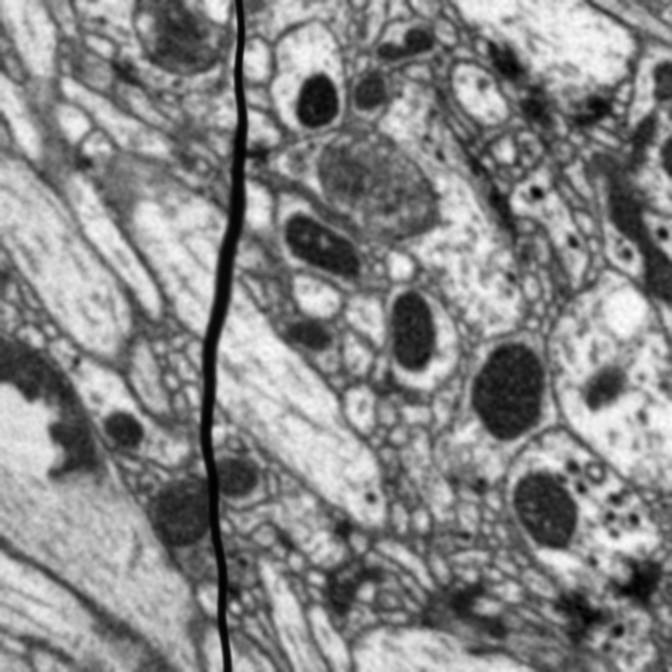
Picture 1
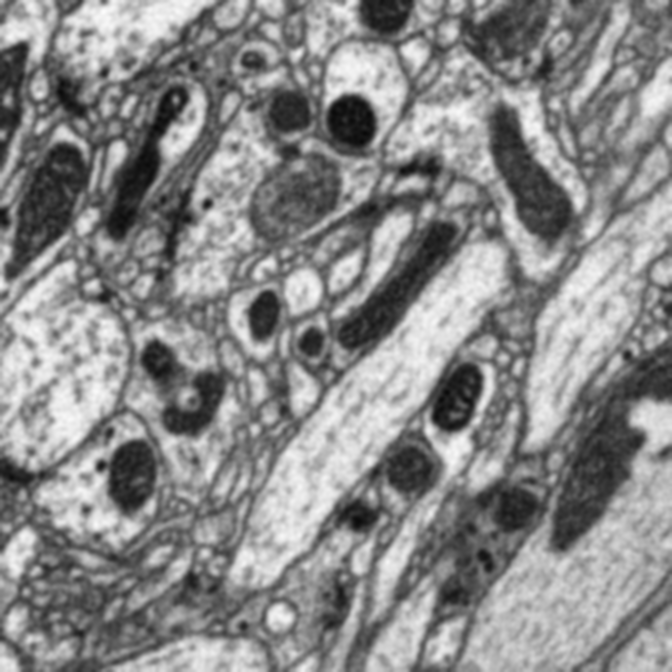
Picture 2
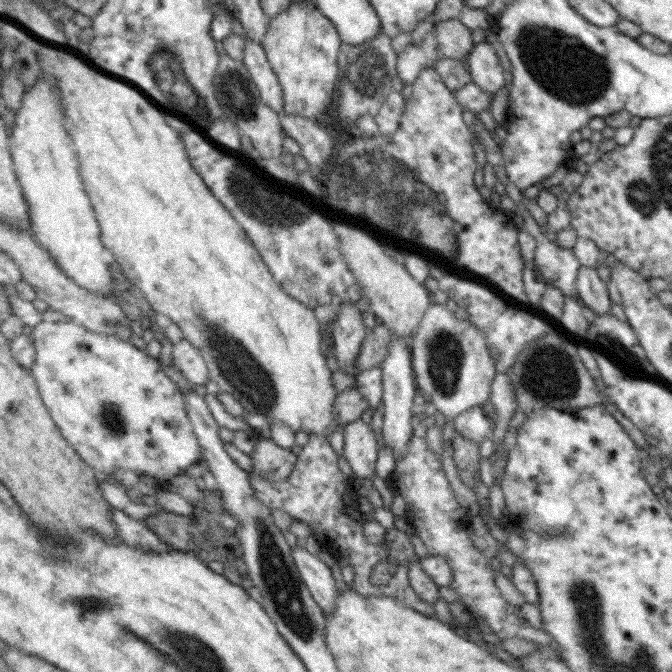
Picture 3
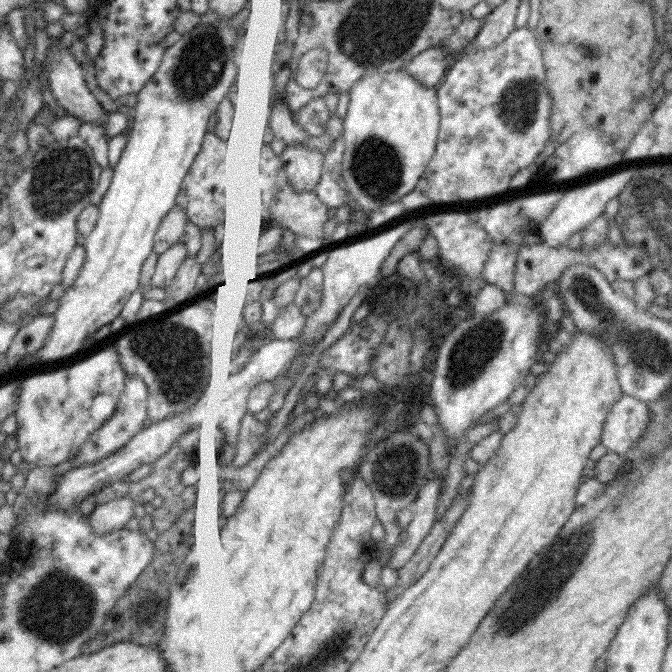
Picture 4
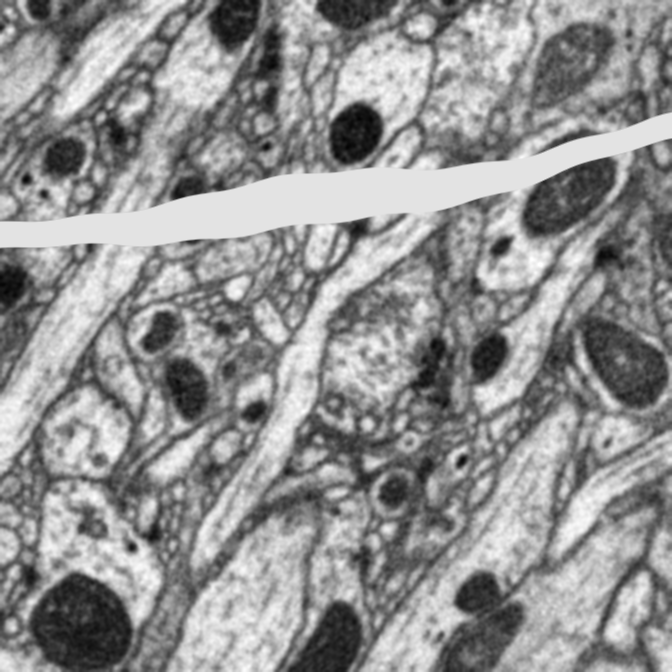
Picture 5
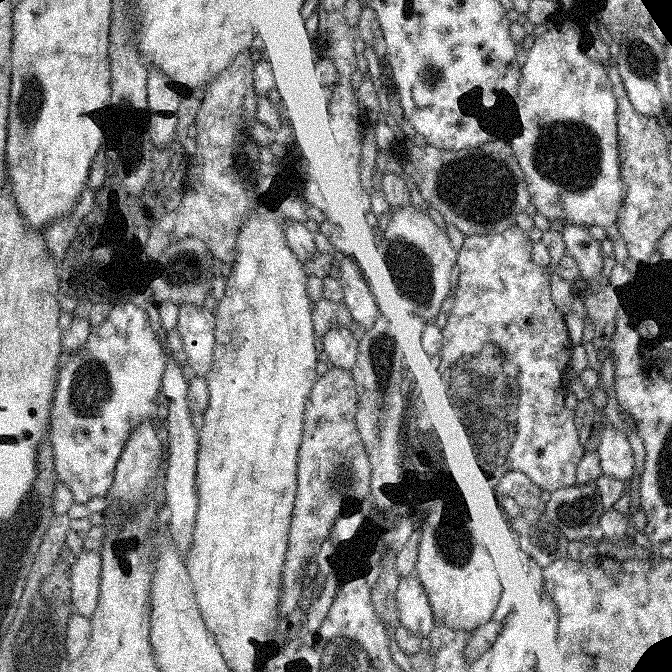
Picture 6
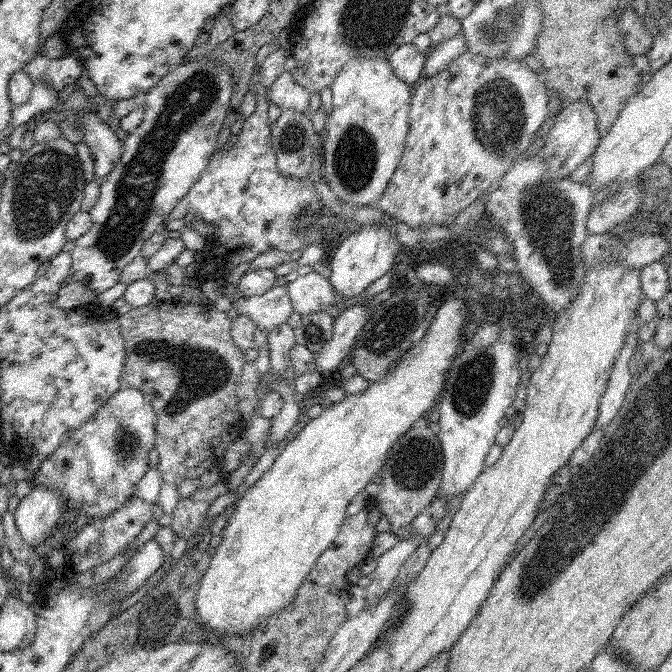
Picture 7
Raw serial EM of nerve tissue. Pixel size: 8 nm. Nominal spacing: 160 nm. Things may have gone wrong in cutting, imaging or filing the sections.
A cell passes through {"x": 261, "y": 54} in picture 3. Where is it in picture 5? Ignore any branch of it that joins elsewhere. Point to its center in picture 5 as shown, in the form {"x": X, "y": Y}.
{"x": 423, "y": 27}

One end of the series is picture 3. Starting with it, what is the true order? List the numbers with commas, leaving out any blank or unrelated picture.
3, 6, 1, 2, 7, 4, 5

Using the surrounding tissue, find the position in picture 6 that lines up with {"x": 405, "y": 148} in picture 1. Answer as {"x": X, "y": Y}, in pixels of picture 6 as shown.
{"x": 511, "y": 429}

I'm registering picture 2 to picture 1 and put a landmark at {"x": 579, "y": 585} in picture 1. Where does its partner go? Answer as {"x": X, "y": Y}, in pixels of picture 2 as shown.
{"x": 105, "y": 573}

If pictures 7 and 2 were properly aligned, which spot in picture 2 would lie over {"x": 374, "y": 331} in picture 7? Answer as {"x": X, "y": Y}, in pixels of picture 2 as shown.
{"x": 370, "y": 315}

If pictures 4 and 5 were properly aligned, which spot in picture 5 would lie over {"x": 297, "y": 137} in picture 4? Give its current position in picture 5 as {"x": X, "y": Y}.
{"x": 282, "y": 102}

